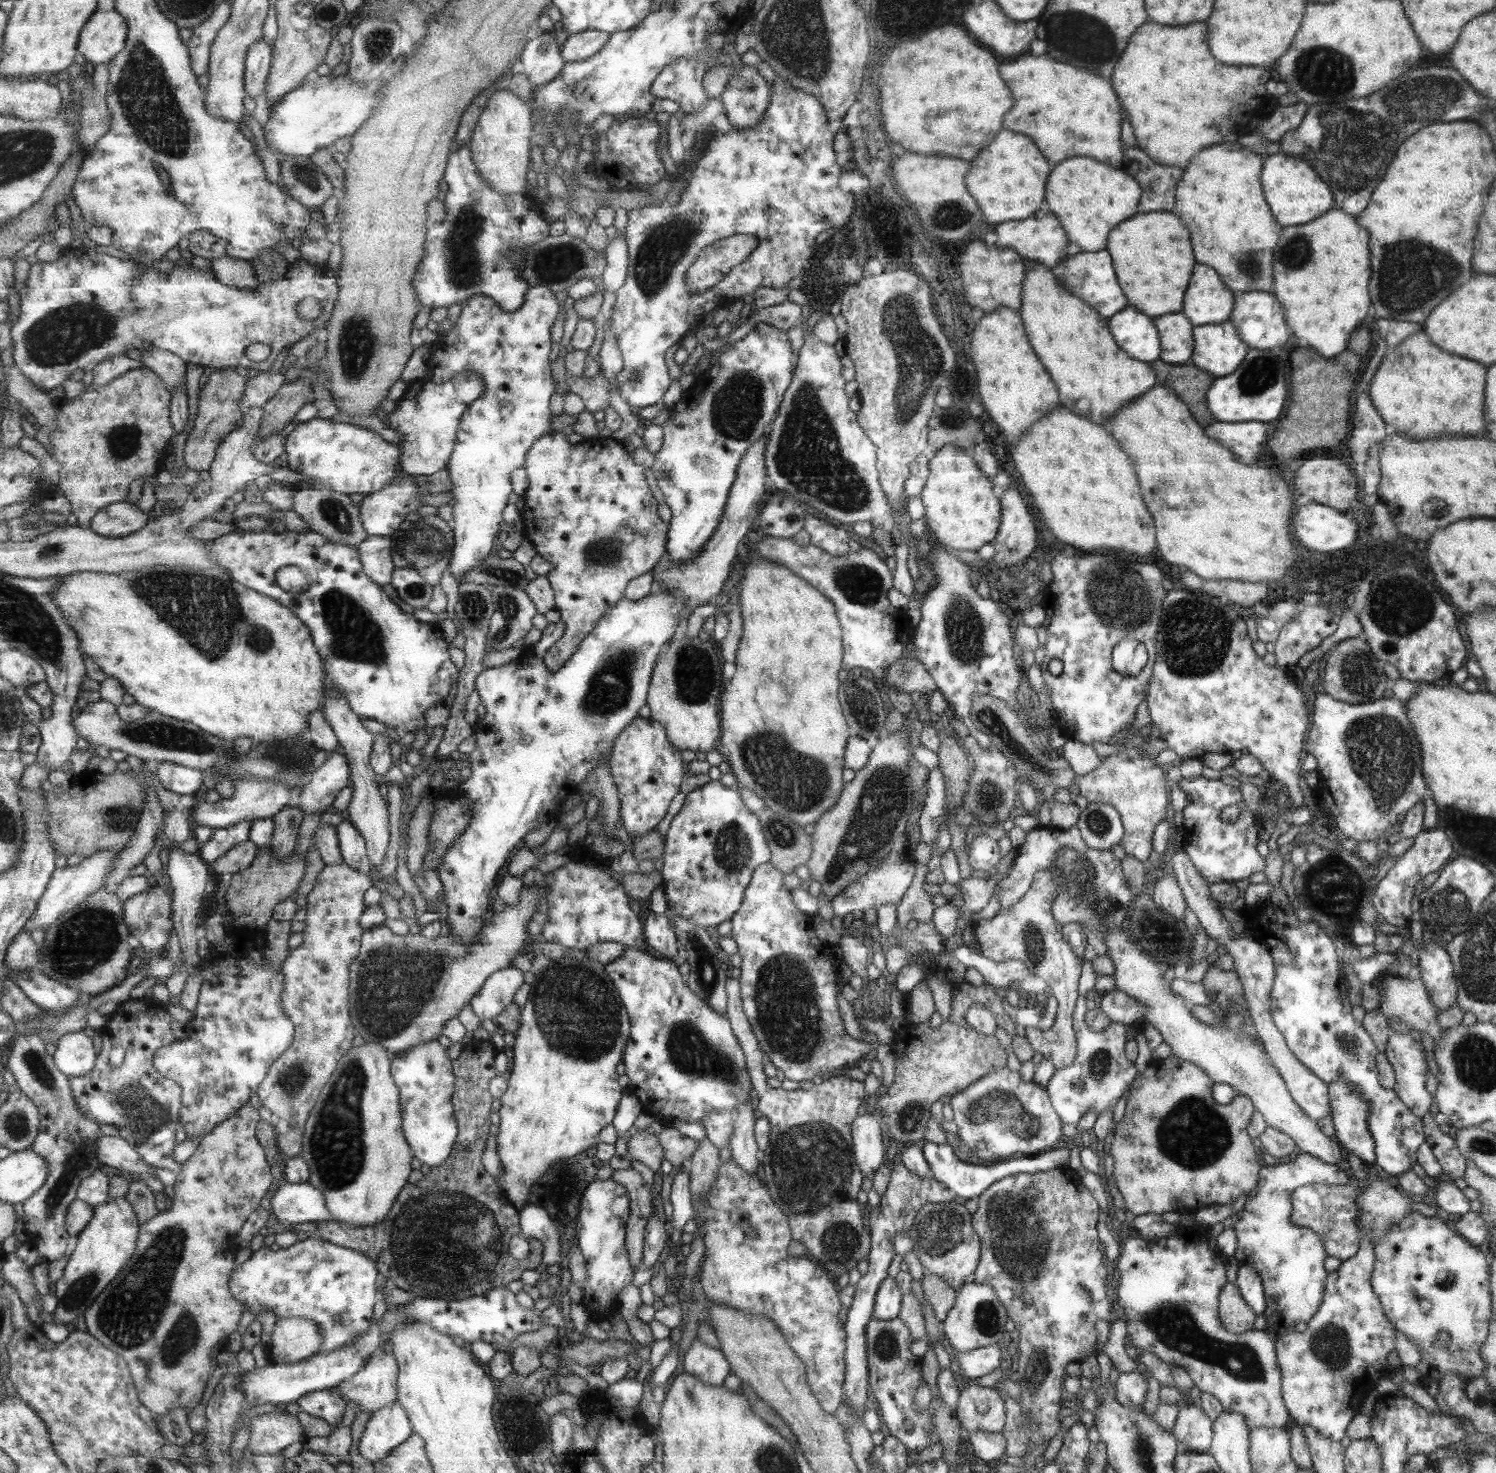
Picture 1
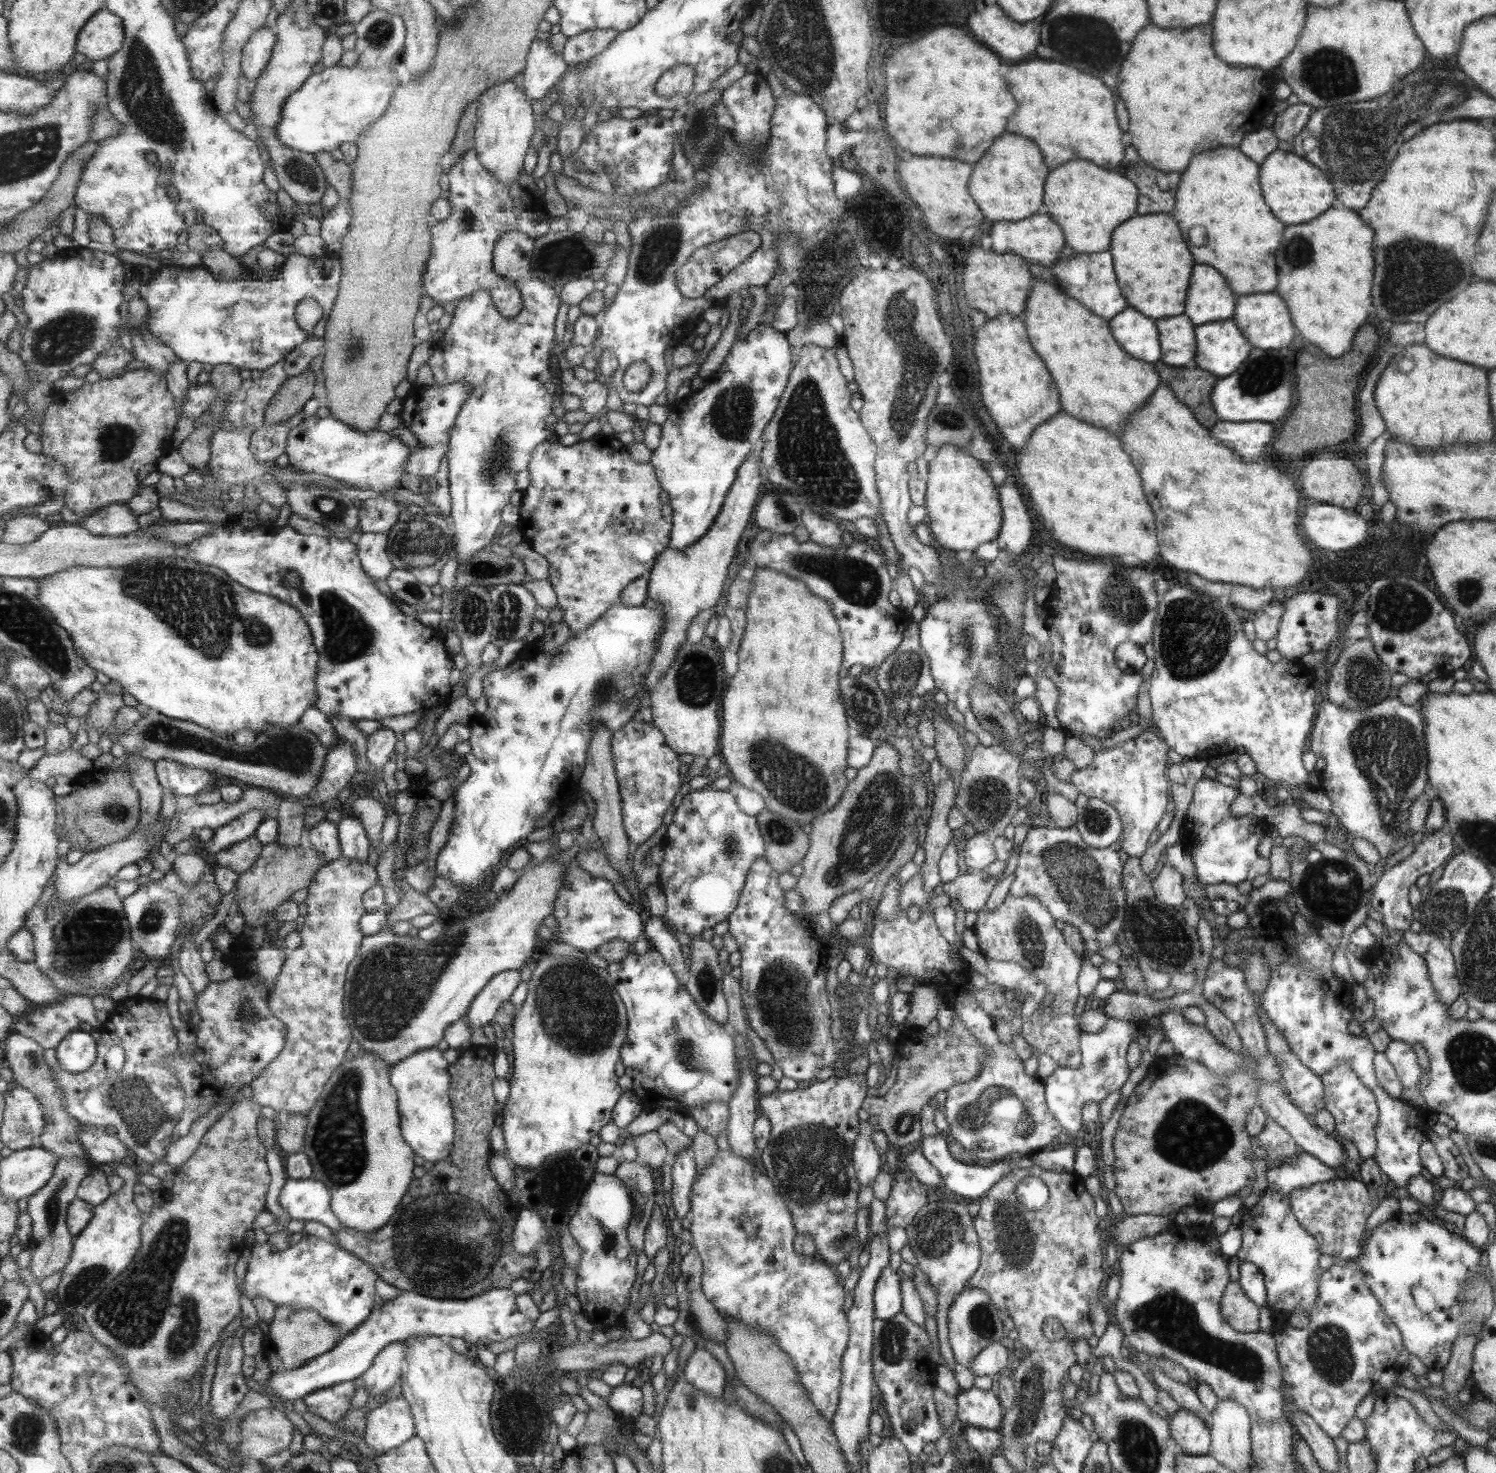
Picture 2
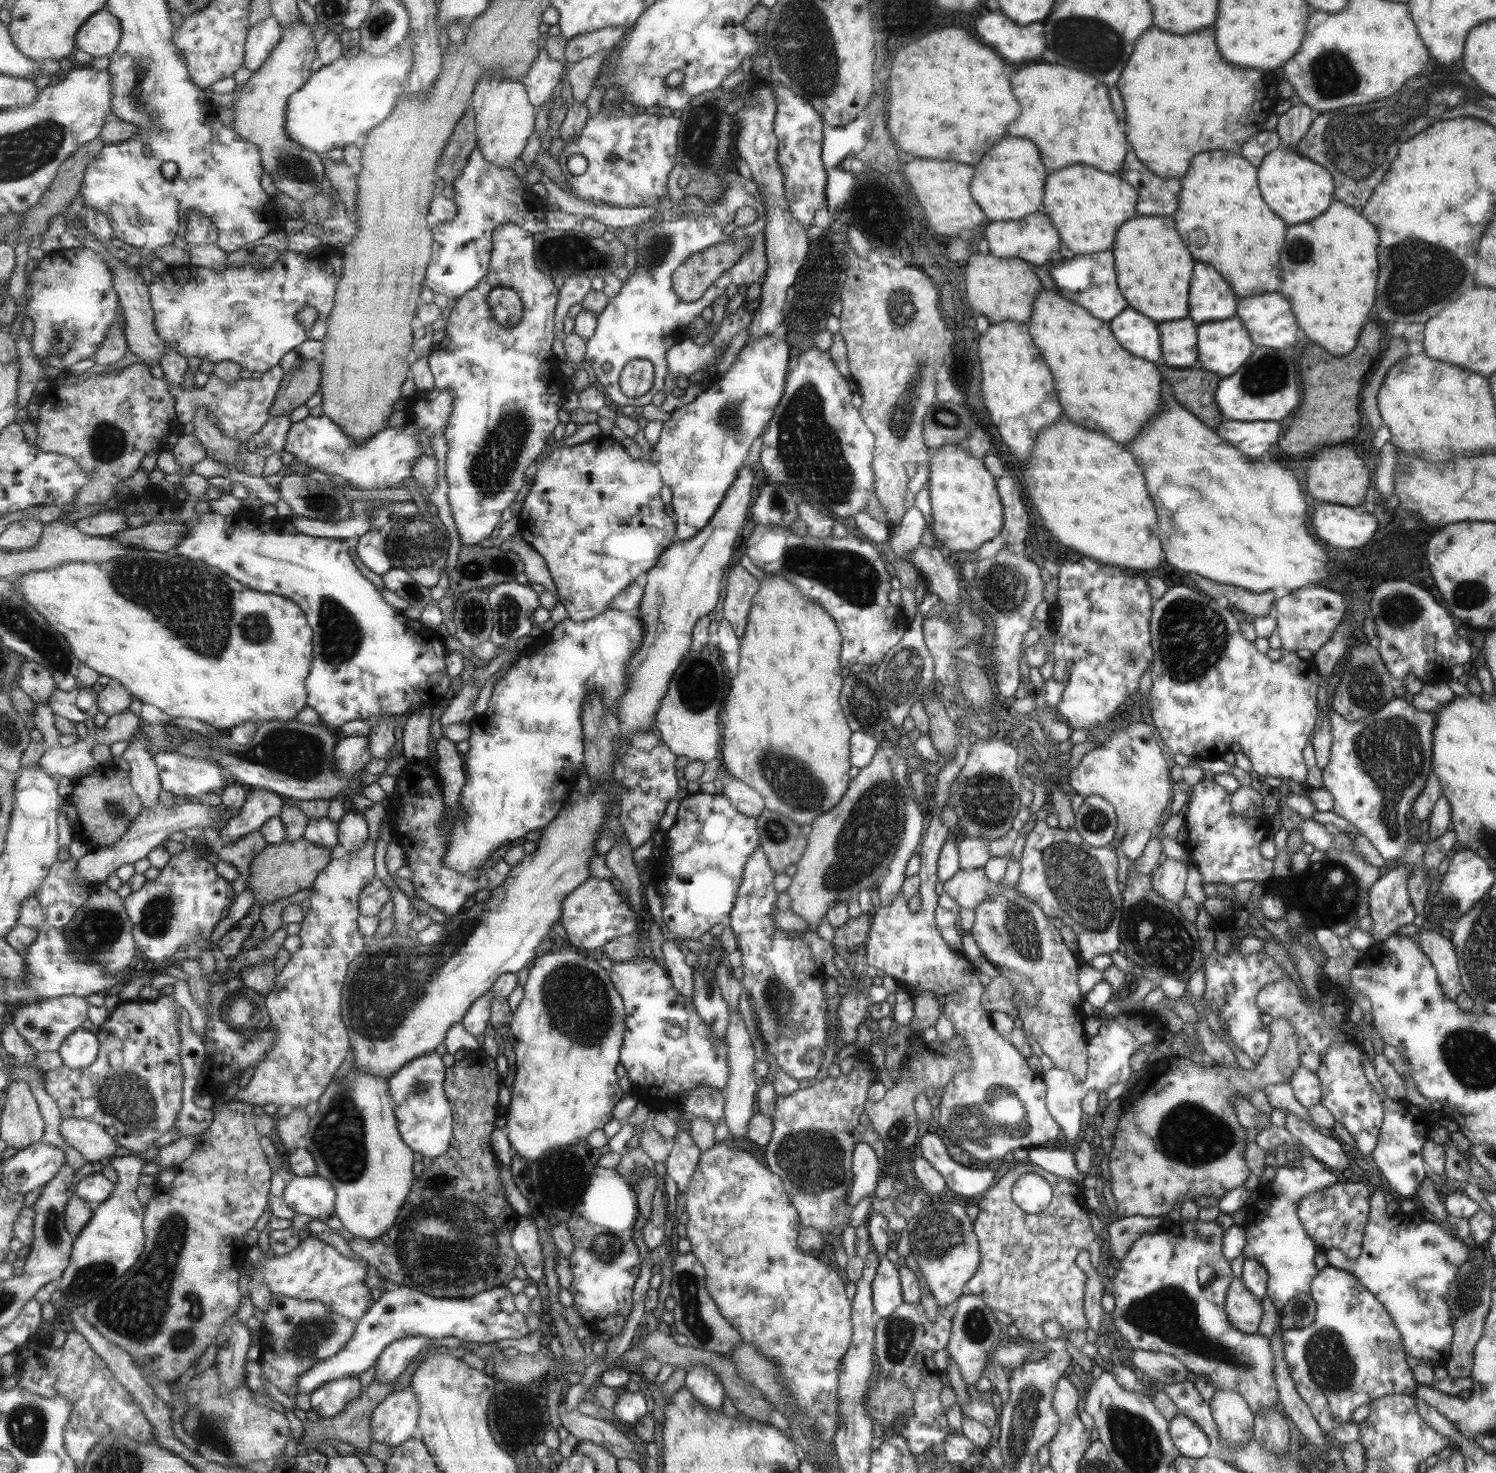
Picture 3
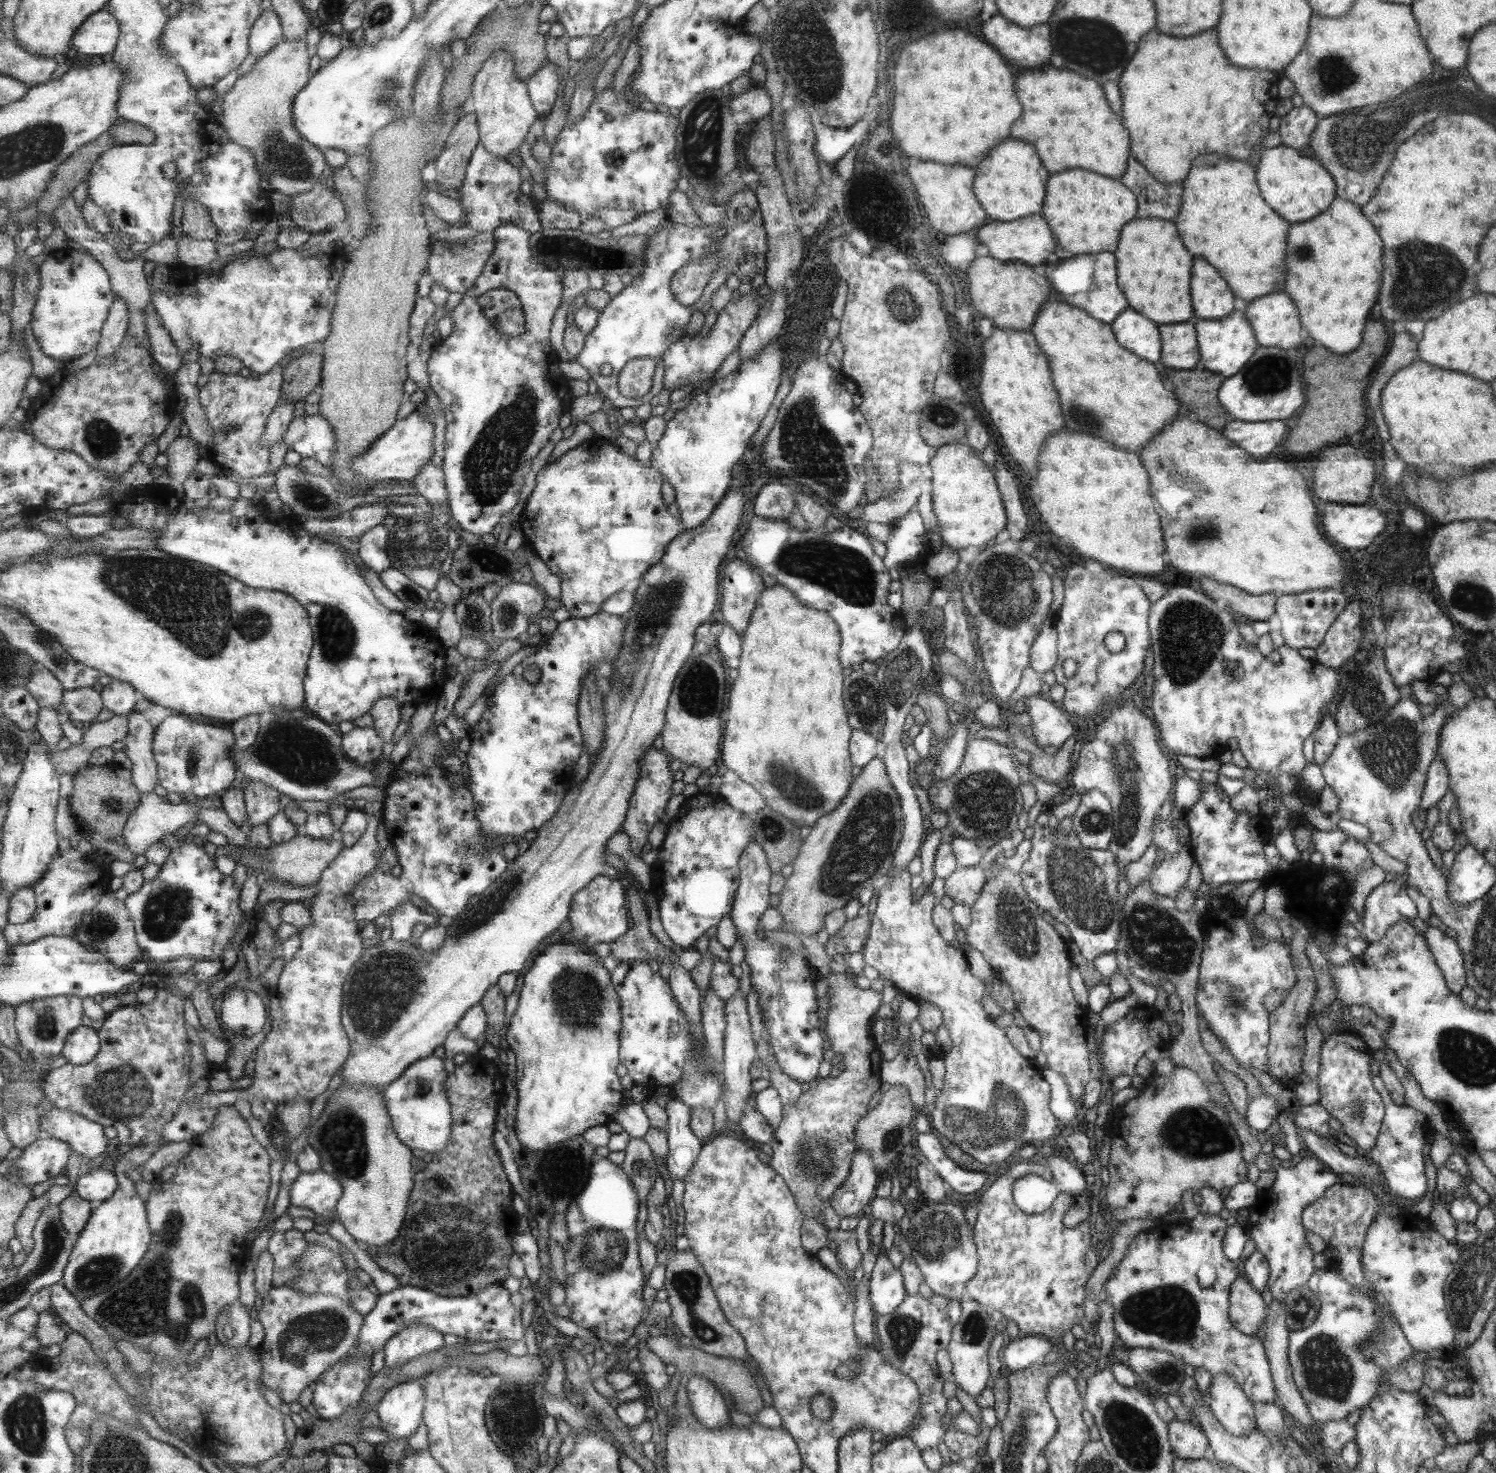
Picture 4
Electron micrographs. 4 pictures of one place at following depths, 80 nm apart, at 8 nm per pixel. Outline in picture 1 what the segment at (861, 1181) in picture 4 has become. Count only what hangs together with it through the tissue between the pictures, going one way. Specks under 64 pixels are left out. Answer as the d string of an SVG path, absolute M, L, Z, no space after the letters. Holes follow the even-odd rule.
M866 1112L854 1118L853 1130L850 1132L853 1153L858 1168L868 1178L872 1178L881 1163L886 1163L886 1140L881 1135L883 1128L883 1120L877 1112Z

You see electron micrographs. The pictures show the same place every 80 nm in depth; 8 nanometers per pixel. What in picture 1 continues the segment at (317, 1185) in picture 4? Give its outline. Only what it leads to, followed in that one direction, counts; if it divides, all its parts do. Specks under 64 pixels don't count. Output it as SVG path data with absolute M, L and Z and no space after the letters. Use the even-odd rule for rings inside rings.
M282 1181L273 1198L268 1200L267 1206L273 1214L272 1220L282 1226L331 1221L332 1214L324 1194L310 1182L293 1184Z

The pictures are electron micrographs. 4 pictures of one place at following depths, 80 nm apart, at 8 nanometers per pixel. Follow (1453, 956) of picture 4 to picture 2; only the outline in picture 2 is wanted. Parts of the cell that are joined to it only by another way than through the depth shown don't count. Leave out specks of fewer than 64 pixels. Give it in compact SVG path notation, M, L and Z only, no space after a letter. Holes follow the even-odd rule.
M1408 929L1403 932L1402 942L1425 958L1429 977L1435 994L1438 994L1439 1002L1450 1005L1455 1001L1459 997L1459 982L1455 978L1453 956L1449 948L1441 944L1441 939L1423 932L1416 934Z

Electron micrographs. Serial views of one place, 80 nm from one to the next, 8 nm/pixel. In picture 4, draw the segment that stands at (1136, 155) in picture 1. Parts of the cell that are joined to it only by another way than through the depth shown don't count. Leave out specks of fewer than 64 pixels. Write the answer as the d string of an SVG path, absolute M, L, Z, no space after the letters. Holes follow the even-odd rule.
M1133 158L1127 160L1127 168L1117 178L1137 197L1137 218L1170 220L1181 204L1181 186L1157 182Z

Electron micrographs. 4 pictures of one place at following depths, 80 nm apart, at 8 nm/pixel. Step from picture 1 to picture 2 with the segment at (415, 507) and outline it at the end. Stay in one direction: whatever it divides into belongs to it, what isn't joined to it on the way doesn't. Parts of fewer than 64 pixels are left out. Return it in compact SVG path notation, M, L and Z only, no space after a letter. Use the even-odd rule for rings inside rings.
M385 494L378 495L365 501L360 509L360 528L363 533L388 534L399 523L404 511L407 511L407 505L395 502Z

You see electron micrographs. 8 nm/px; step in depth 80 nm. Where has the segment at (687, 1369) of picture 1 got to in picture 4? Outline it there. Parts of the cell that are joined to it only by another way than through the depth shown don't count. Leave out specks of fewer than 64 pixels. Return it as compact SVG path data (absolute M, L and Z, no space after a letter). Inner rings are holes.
M702 1376L689 1377L684 1381L690 1410L705 1428L731 1426L729 1412L714 1384Z

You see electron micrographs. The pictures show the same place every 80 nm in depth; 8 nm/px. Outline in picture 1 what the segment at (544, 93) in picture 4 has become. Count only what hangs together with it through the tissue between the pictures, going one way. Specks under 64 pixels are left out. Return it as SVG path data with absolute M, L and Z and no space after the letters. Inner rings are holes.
M553 32L539 33L527 42L520 56L522 70L532 88L556 79L567 63L562 55L562 46L559 46L555 37Z

